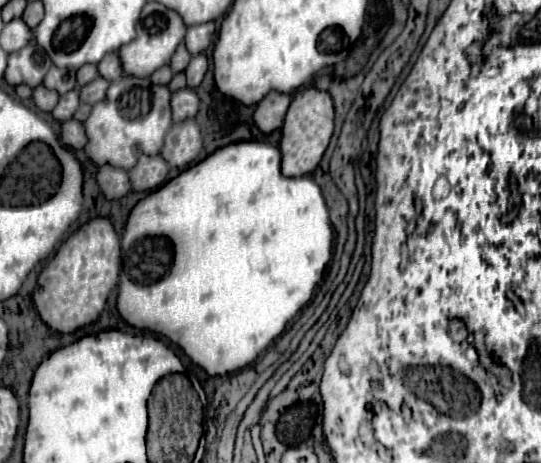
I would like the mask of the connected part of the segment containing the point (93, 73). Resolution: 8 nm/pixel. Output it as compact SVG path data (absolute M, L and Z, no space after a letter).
M81 66L81 68L77 70L77 84L79 84L79 86L85 86L87 82L95 80L97 76L99 76L97 66Z

